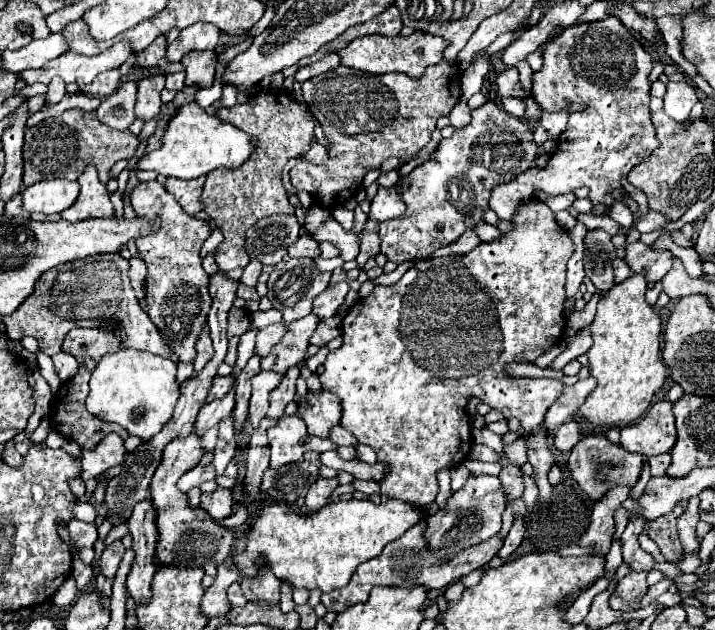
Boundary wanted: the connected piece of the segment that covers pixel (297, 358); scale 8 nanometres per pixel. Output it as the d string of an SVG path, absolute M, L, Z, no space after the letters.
M312 314L302 320L296 320L286 332L286 336L270 350L270 354L260 360L262 370L285 375L288 368L300 364L306 356L306 348L310 344L308 340L314 334L316 326L318 326L318 318Z

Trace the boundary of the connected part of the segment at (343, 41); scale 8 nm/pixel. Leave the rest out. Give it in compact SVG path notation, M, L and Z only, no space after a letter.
M396 6L386 8L380 16L374 16L372 20L352 26L350 30L346 30L342 36L338 36L336 40L332 40L330 44L322 46L318 50L318 58L324 56L326 52L338 52L340 48L344 48L348 42L352 42L358 36L366 36L366 34L382 34L382 36L398 36L402 28L402 20L400 20L400 12Z

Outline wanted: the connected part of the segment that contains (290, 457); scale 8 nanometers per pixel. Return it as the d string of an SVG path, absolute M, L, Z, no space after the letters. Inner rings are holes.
M284 414L282 418L278 418L276 426L268 430L268 438L270 438L270 448L272 448L272 456L270 456L272 468L278 468L290 462L300 462L310 442L306 424L296 414L292 416Z

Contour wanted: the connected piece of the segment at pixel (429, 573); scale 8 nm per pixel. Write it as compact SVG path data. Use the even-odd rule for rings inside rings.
M420 522L420 524L412 526L410 530L406 530L406 534L402 538L386 544L386 548L382 550L382 554L378 558L358 566L358 570L348 586L344 586L342 590L334 590L330 594L322 594L322 604L330 612L342 612L358 602L366 602L366 598L374 586L416 586L416 584L422 584L428 590L442 590L446 584L450 584L450 580L470 574L472 570L490 562L496 556L496 552L502 548L502 536L492 536L490 540L480 542L460 554L454 554L454 556L446 556L446 558L430 556L426 550L426 542L422 540L424 530L426 530L426 522Z

